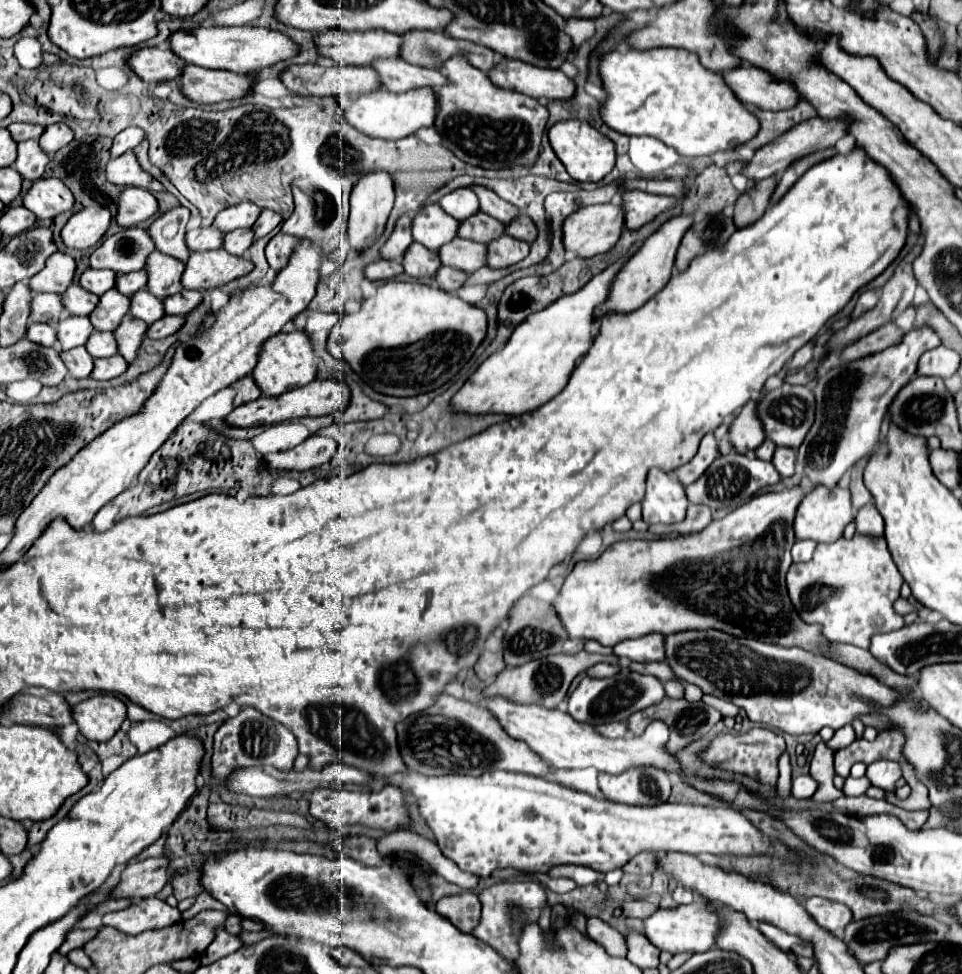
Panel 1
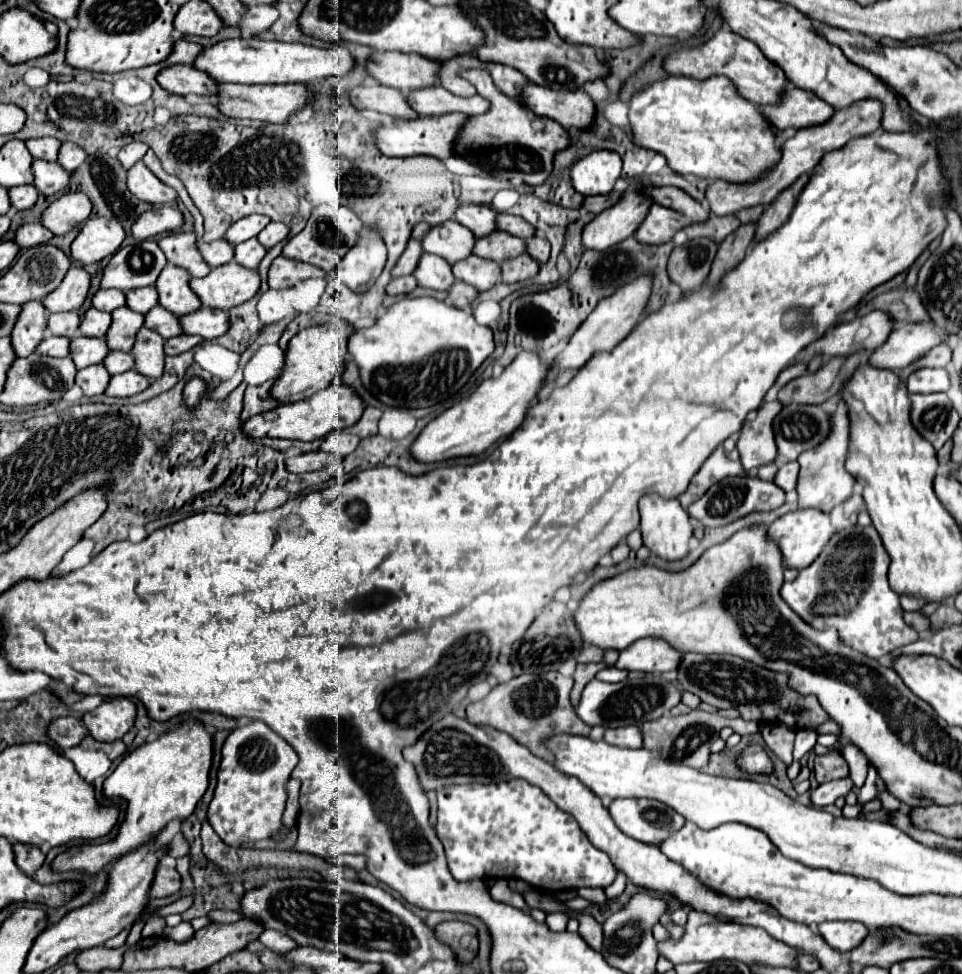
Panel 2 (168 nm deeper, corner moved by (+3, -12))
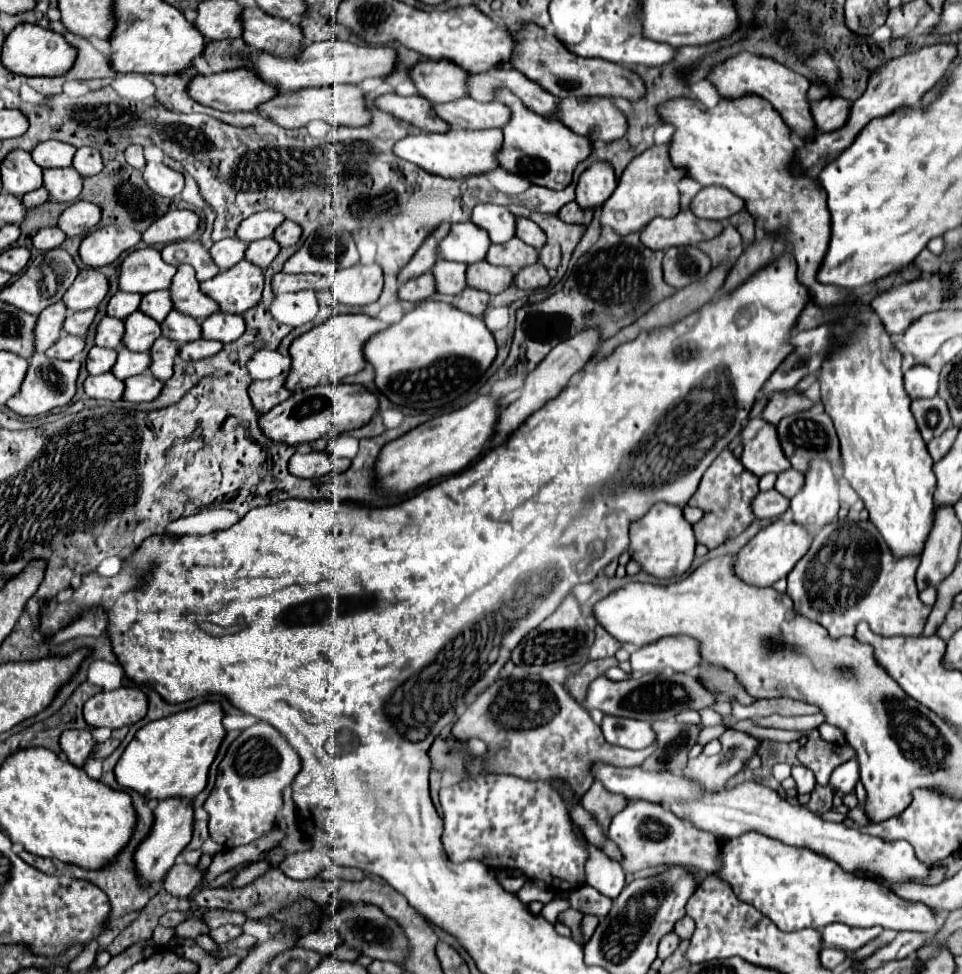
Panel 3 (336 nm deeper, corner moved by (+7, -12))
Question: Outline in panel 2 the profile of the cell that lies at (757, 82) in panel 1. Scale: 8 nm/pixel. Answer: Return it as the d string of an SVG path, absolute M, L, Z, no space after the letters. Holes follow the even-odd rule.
M789 87L781 95L781 103L775 107L763 107L763 115L771 121L775 129L805 129L813 125L827 123L833 117L835 109L829 107L823 99L819 99L815 93L809 93L805 89Z

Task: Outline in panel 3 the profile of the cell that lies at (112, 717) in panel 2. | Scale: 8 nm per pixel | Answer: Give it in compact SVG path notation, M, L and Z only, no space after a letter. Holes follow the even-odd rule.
M133 687L101 691L85 703L83 713L85 713L87 725L91 727L121 729L145 717L147 697L143 691Z

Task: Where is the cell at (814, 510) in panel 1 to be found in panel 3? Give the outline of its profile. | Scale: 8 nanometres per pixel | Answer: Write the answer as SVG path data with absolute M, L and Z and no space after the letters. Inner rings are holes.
M783 519L773 521L771 525L763 527L739 553L737 553L737 561L735 561L735 571L737 575L751 585L757 587L769 587L773 585L777 579L787 577L789 571L795 567L795 563L809 551L813 543L813 537L799 525L799 523L787 523Z

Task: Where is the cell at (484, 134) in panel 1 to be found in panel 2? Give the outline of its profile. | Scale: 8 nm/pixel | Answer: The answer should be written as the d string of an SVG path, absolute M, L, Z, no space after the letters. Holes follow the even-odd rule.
M463 71L465 79L469 79L477 93L491 101L491 111L487 115L469 117L461 135L455 143L455 155L481 167L483 171L491 173L499 181L509 181L513 185L541 185L553 171L553 157L559 151L565 151L571 141L569 133L553 119L537 117L529 111L521 101L507 97L501 93L487 71Z

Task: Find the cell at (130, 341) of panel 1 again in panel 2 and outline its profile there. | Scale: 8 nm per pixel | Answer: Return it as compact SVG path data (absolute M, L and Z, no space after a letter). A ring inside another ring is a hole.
M141 329L137 333L137 343L133 345L133 357L137 359L135 369L149 377L151 381L159 379L163 375L163 367L165 367L165 353L163 353L163 337L157 335L155 331L149 329Z

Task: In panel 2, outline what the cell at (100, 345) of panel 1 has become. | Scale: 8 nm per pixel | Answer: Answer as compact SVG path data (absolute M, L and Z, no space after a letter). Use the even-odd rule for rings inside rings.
M111 351L107 357L105 357L105 369L111 373L111 375L119 375L119 373L125 373L129 369L133 369L135 365L135 359L131 353L121 353L121 351Z

